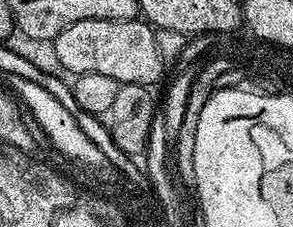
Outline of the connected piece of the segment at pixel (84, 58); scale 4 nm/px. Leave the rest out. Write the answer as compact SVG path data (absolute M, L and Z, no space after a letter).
M143 19L135 20L79 20L62 34L58 34L54 41L56 47L56 60L65 68L65 73L72 72L73 77L82 74L106 74L110 78L117 80L121 84L147 84L156 86L160 80L160 75L164 72L166 61L161 56L156 42L156 32L151 24Z

